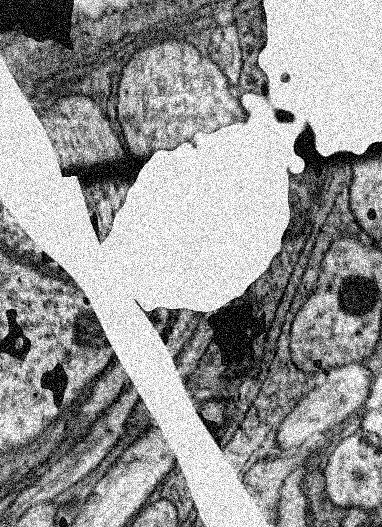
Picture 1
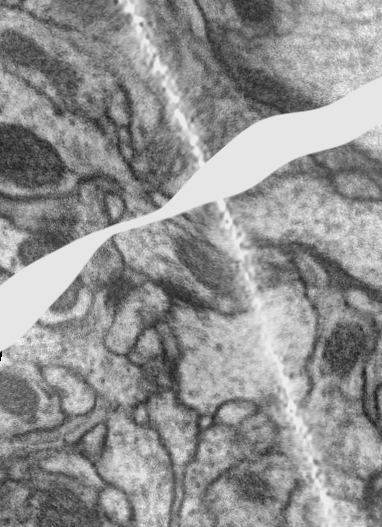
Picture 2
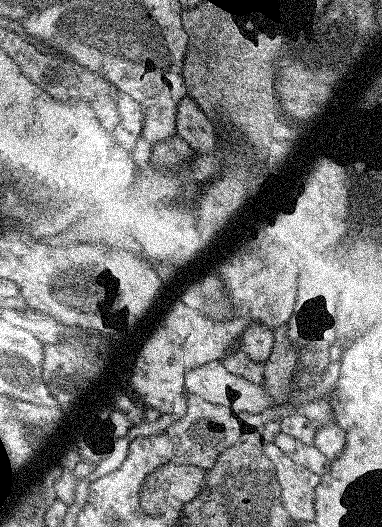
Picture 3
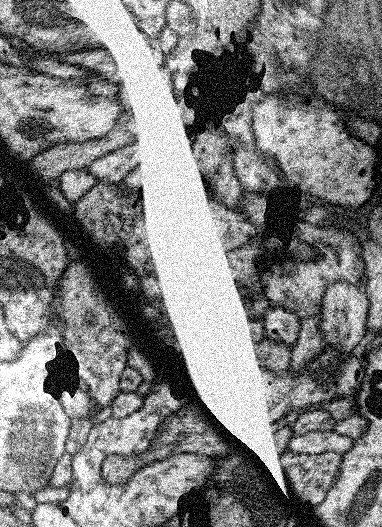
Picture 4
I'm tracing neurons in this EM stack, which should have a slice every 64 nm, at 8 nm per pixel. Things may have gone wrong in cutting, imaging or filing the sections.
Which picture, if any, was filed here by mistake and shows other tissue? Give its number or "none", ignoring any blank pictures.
1

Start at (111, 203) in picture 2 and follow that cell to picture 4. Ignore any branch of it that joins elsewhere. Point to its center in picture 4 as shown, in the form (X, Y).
(77, 185)

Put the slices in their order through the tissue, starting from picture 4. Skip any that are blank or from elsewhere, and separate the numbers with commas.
4, 3, 2

